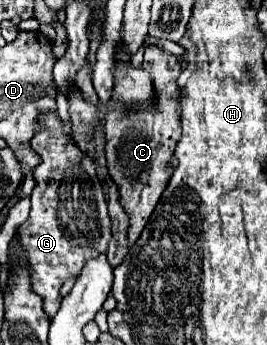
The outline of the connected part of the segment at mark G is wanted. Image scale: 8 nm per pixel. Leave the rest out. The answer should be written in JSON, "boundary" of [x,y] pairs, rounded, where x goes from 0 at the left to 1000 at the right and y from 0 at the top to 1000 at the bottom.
{"boundary":[[[206,322],[154,333],[146,345],[154,380],[124,397],[124,432],[154,449],[154,478],[124,490],[131,507],[131,548],[116,565],[116,617],[109,635],[71,658],[79,704],[94,716],[94,745],[109,745],[109,797],[116,797],[116,832],[139,855],[161,867],[161,896],[184,930],[221,896],[228,855],[221,838],[258,803],[288,803],[333,745],[356,745],[386,728],[401,728],[408,693],[416,693],[416,635],[393,594],[393,559],[356,501],[356,472],[303,443],[303,432],[273,414],[273,403],[251,403],[228,380],[236,357]]]}

